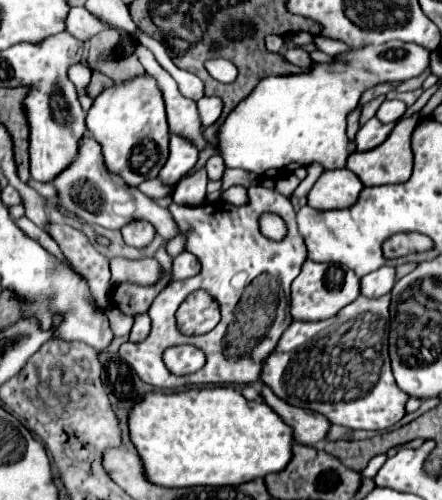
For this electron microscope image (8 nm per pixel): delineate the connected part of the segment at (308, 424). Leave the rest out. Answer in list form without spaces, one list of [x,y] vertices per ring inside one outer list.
[[[268,386],[262,388],[262,398],[272,410],[276,410],[276,414],[288,426],[292,426],[296,442],[306,444],[306,446],[318,446],[320,442],[326,440],[332,424],[322,414],[286,404],[284,400],[276,398],[276,394],[272,394],[272,390],[268,390]]]

